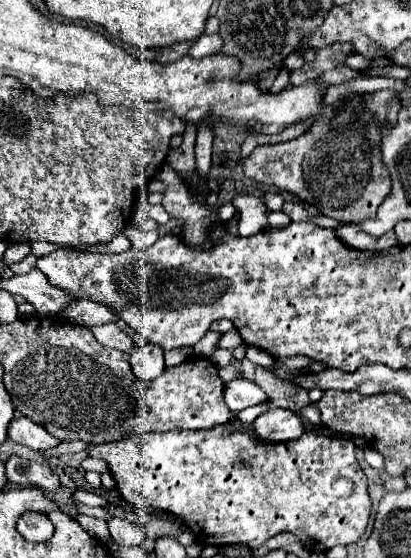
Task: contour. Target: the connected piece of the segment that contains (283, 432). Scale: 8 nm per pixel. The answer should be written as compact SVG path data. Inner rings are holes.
M268 409L254 423L254 433L262 441L292 441L304 433L302 419L290 409Z

